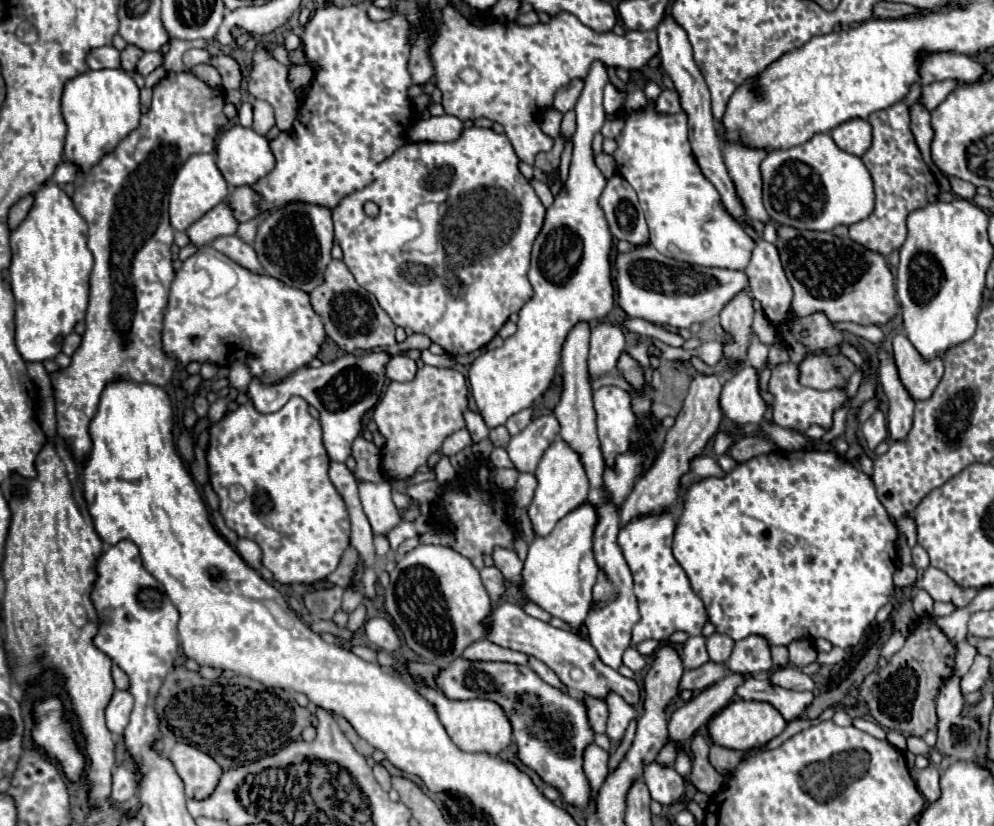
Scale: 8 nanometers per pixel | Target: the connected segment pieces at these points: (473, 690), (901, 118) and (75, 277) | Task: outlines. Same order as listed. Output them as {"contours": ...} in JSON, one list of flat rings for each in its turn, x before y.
{"contours":[[[458,657,448,667,440,669,436,675,436,685,448,699,480,697,496,701,512,723,518,757,522,763,534,769,548,785,554,785,564,801,578,807,588,805,590,787,582,771,582,753,584,747,594,741,594,733,588,727,586,707,580,699,574,699,546,685,530,667,512,663,468,661,464,657]],[[916,83,908,97,896,103,896,107,888,107,888,111,876,111,876,115,868,117,868,123,872,125,872,145,862,155,862,161,874,179,876,205,870,217,850,225,850,237,870,251,880,251,884,257,888,257,892,249,902,247,906,239,908,213,938,199,936,179,924,163,922,153,910,131,910,107,918,101,918,97,920,85]],[[48,181,34,195,34,207,28,219,10,233,10,285,16,299,16,347,28,363,56,359,56,355,62,353,64,337,68,337,76,323,86,317,88,275,94,263,86,245,86,235,88,225,54,181]]]}

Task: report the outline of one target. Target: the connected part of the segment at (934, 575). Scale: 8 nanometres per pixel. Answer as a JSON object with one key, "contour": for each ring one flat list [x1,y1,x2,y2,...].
{"contour":[[932,565,924,571,924,577,912,585,913,592,917,589,926,591,934,601,948,601,948,603,954,603,956,607,966,607,976,597,974,589,960,587,944,571,936,569]]}

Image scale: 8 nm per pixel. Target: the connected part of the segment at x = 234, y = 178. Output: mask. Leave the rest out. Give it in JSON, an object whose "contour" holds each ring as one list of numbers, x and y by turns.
{"contour":[[232,125,226,131,222,131,218,137,216,163,218,163,226,183,232,187,240,187,240,185,254,185,260,177,268,175,268,171,272,171,272,167,274,167,274,155,270,151,266,137,254,133,252,129]]}

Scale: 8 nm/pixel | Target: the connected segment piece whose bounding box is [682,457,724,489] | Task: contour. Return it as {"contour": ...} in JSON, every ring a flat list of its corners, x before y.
{"contour":[[696,457,692,461,690,473,682,479,682,489,686,489,690,483,704,479,704,477,720,477,724,475,724,471,718,467,718,463,712,457]]}

